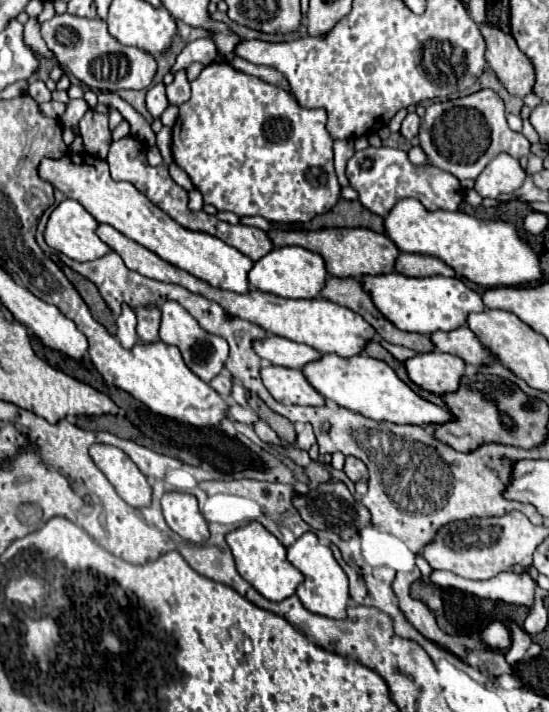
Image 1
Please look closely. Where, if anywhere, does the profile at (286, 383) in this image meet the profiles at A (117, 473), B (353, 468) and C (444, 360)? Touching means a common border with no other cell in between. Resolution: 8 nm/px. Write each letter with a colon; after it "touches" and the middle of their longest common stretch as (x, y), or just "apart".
A: apart
B: apart
C: apart

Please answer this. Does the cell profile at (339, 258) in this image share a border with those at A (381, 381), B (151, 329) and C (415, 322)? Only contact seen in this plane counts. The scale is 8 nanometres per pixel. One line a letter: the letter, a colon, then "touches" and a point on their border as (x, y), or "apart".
A: apart
B: apart
C: touches (378, 275)

